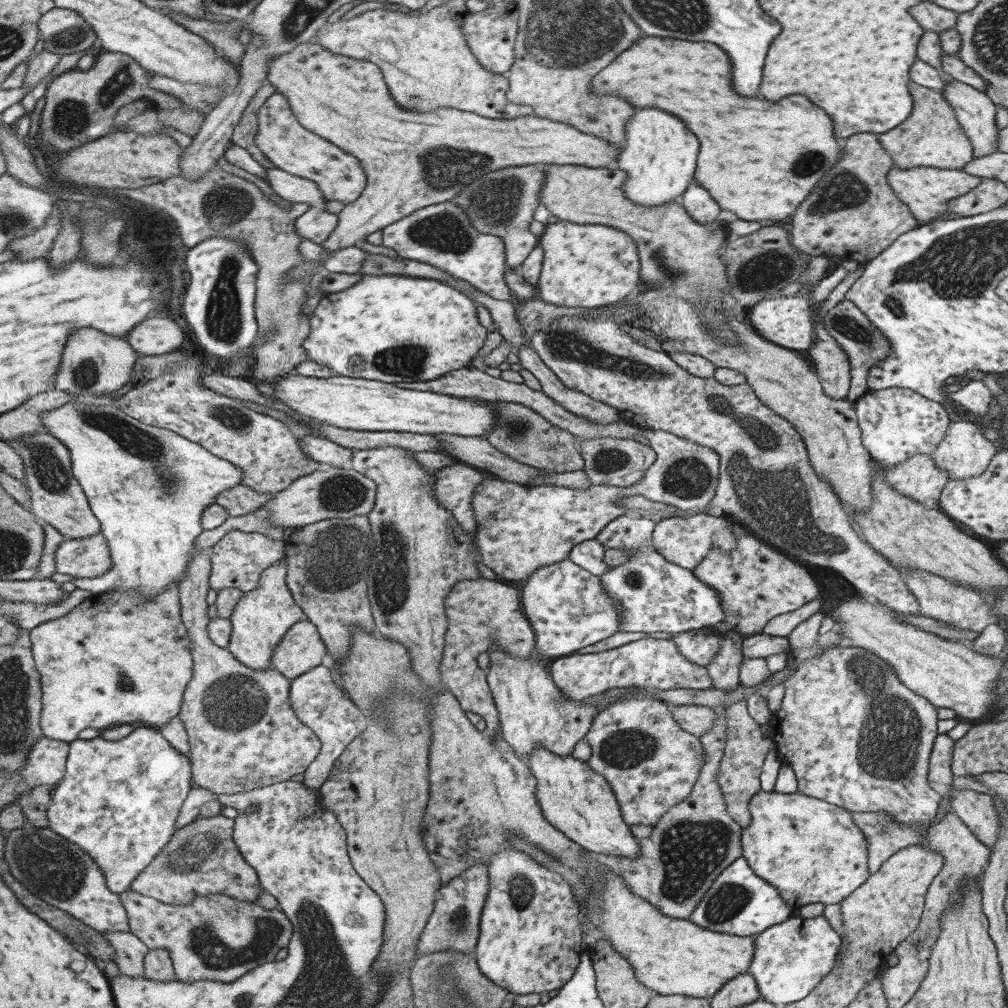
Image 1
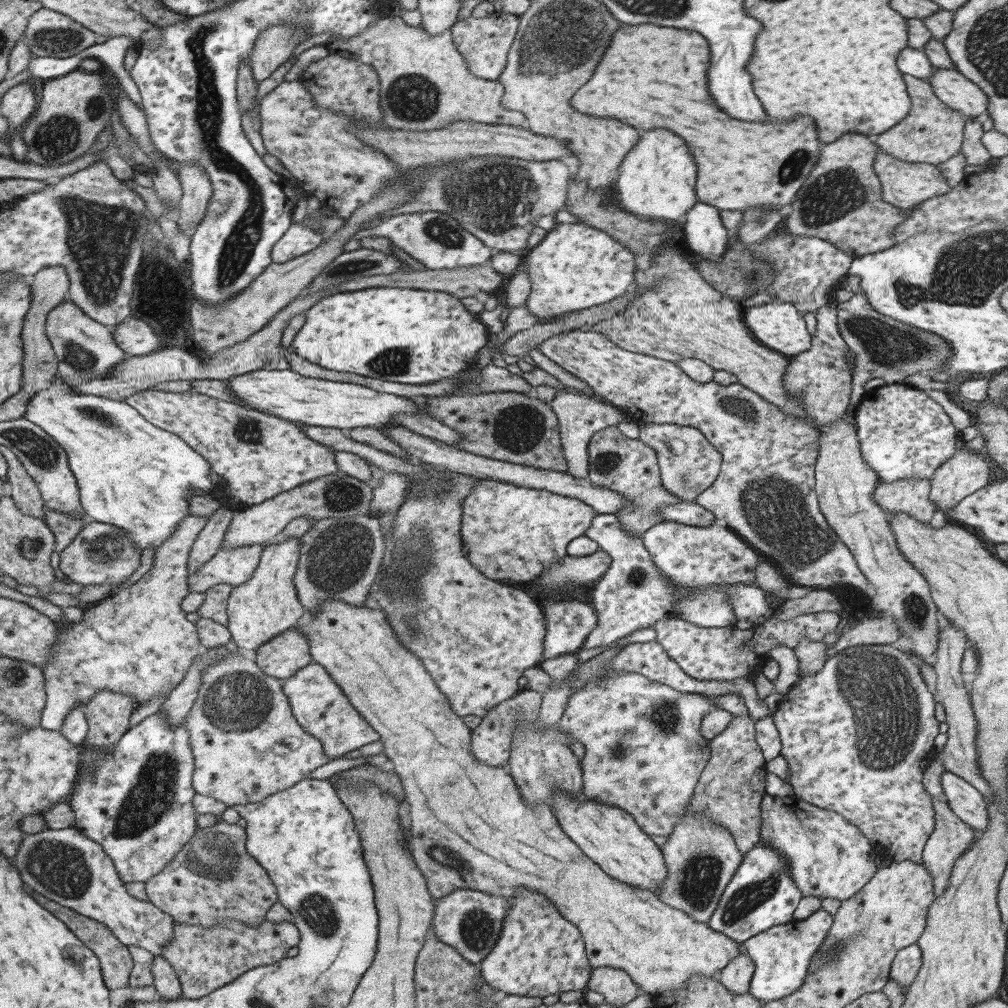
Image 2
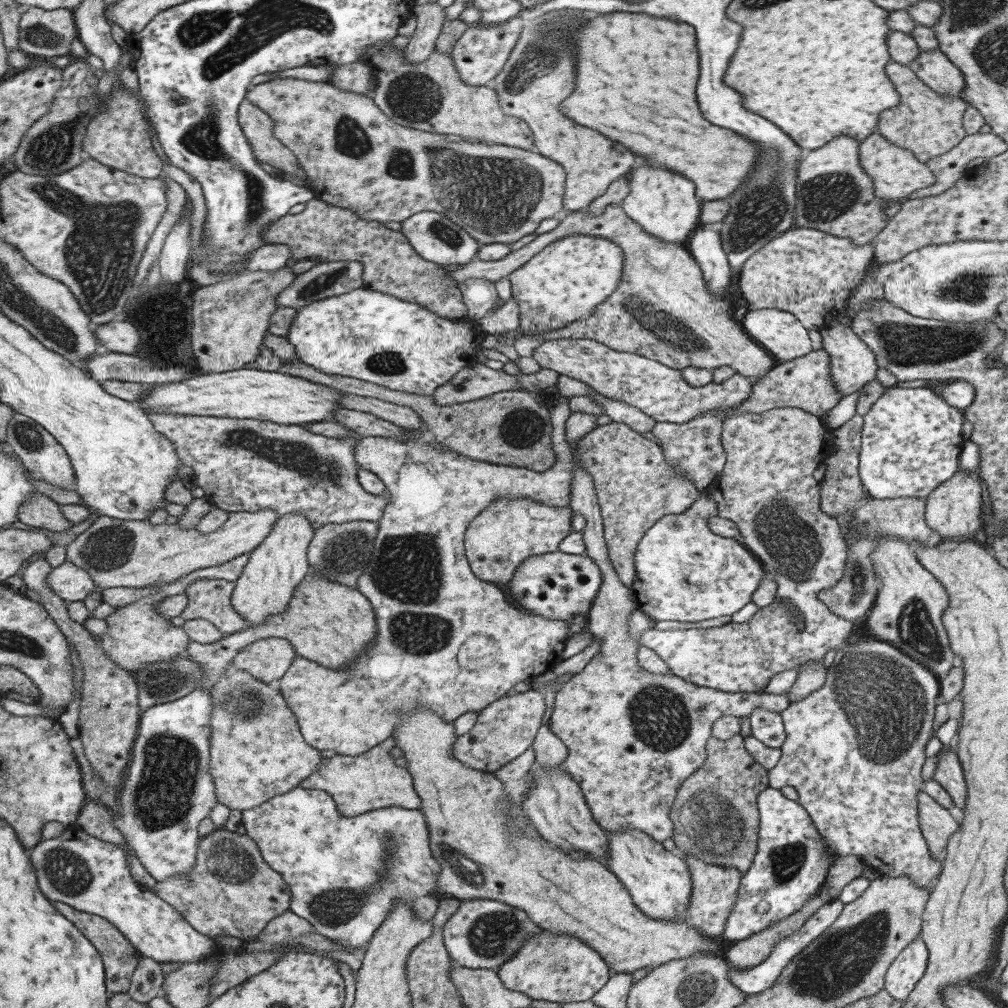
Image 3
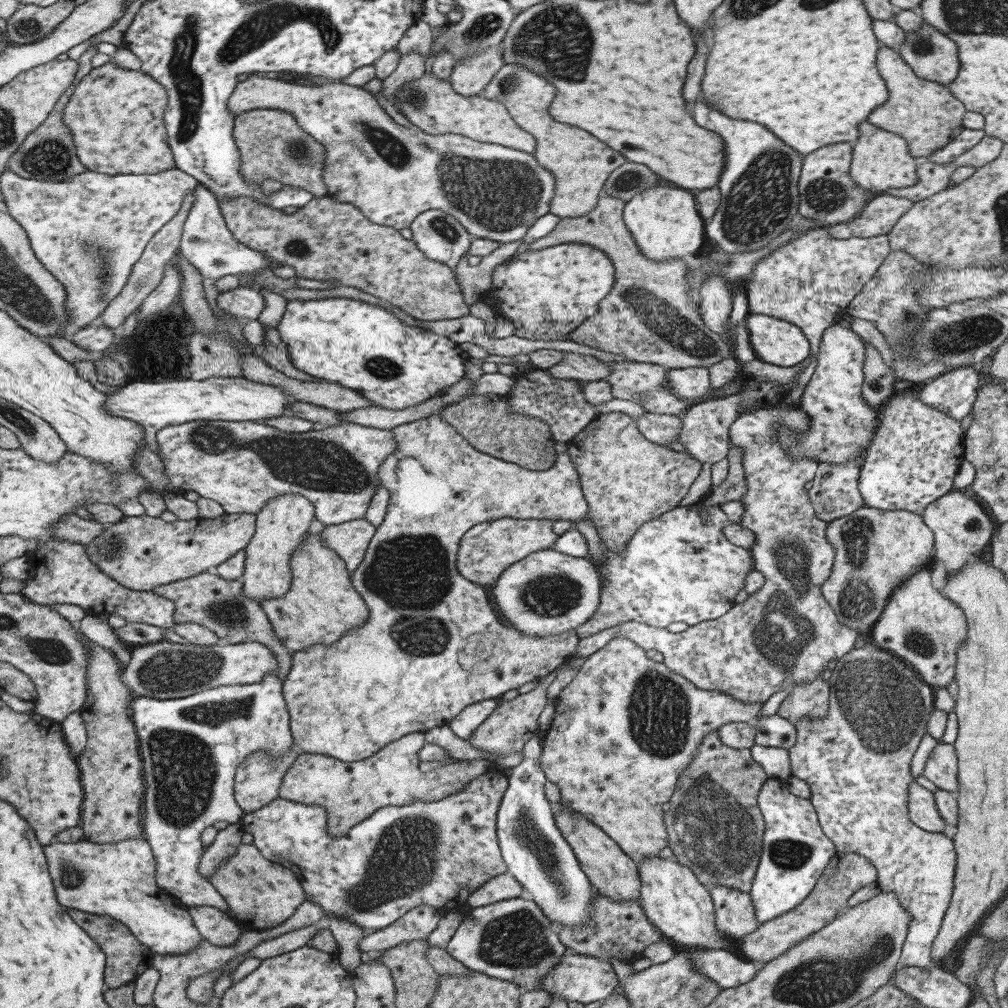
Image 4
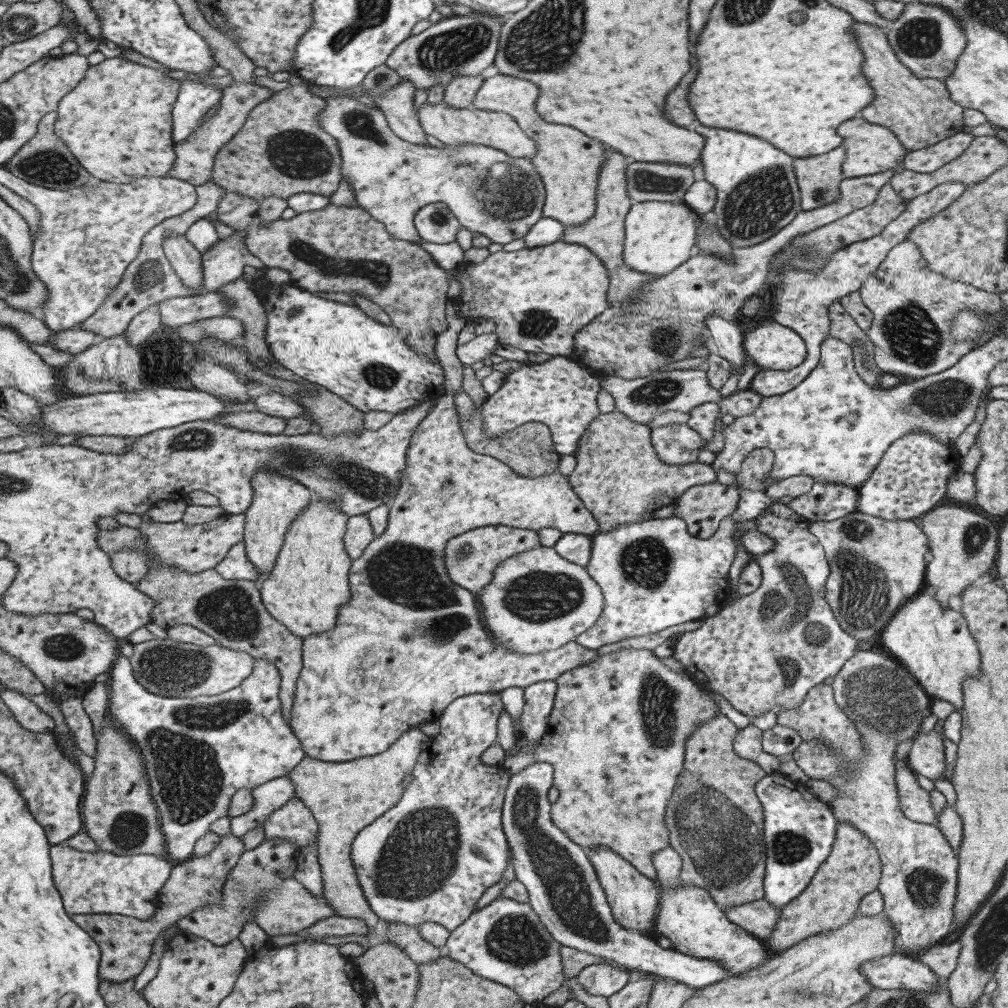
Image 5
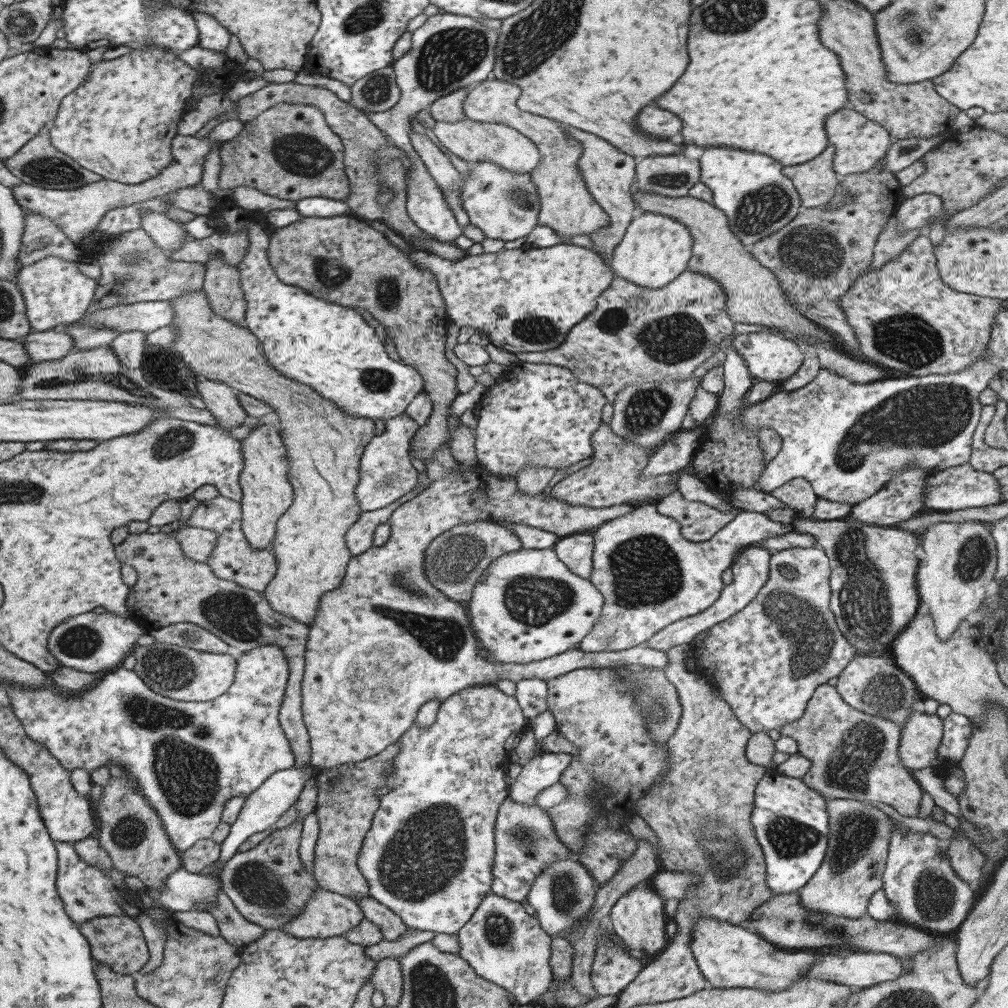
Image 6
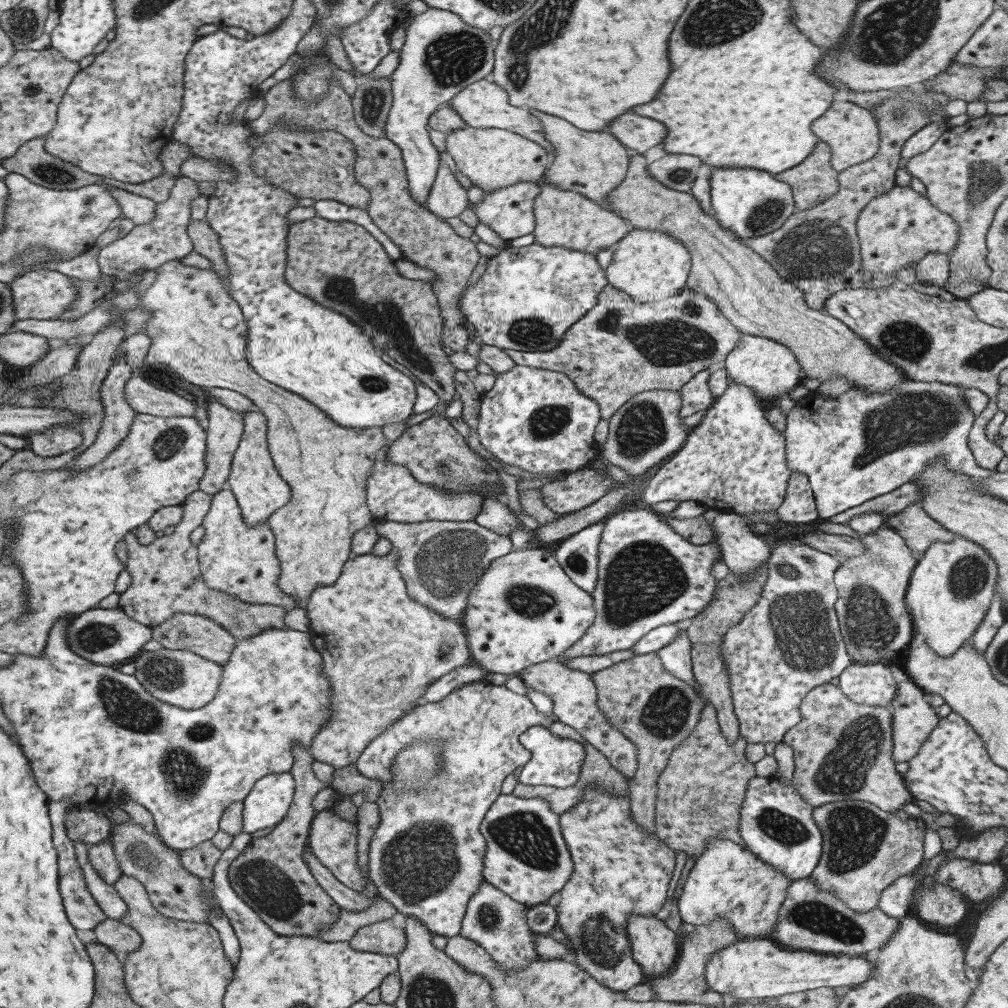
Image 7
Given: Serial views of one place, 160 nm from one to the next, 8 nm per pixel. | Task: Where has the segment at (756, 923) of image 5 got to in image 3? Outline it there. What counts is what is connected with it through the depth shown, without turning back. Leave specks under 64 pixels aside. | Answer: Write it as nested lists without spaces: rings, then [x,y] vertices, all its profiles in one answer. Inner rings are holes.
[[[680,854],[681,859],[688,866],[691,882],[692,897],[686,908],[688,926],[694,927],[707,937],[714,937],[723,933],[725,921],[732,912],[740,888],[740,871],[732,866],[717,866],[697,860],[690,854]]]

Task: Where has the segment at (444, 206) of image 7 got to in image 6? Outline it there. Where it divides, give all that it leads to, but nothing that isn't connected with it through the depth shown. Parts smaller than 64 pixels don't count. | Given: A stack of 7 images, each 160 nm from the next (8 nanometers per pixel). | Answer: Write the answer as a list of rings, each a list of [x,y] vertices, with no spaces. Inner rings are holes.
[[[411,131],[409,138],[418,157],[424,162],[427,172],[441,189],[444,201],[450,212],[453,213],[456,223],[463,228],[468,223],[469,218],[460,201],[462,185],[460,174],[451,165],[448,157],[441,153],[425,135]]]

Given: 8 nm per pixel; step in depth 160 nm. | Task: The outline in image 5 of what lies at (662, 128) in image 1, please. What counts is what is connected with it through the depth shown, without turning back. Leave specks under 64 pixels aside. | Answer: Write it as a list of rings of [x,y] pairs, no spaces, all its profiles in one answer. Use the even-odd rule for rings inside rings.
[[[651,200],[630,205],[630,209],[624,218],[623,264],[635,272],[661,277],[671,272],[673,269],[676,269],[677,266],[683,264],[683,262],[691,256],[689,252],[691,252],[691,248],[695,246],[695,216],[695,212],[684,203],[681,205],[671,205],[671,203],[668,202]]]

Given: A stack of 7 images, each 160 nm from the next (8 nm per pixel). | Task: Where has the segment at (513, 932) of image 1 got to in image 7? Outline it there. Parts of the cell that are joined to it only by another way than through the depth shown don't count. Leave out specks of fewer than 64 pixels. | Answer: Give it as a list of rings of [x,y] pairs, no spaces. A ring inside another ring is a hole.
[[[593,785],[581,786],[582,795],[580,801],[575,803],[572,807],[565,810],[564,813],[558,815],[558,823],[560,826],[560,833],[562,839],[565,841],[567,850],[569,851],[572,860],[572,873],[568,878],[568,881],[561,887],[561,890],[557,893],[554,899],[554,911],[556,912],[556,926],[560,928],[573,951],[573,957],[575,957],[575,964],[582,969],[590,978],[593,978],[595,982],[601,983],[603,986],[616,990],[617,992],[623,992],[629,990],[637,983],[645,981],[645,977],[642,974],[641,967],[633,961],[631,952],[628,946],[628,940],[626,938],[626,922],[630,914],[640,914],[641,916],[654,916],[659,909],[665,905],[665,892],[667,892],[667,883],[673,874],[673,866],[675,864],[674,852],[663,842],[657,835],[650,835],[645,831],[642,831],[638,824],[633,820],[630,811],[630,796],[627,788],[627,795],[610,795],[608,792],[603,792],[601,789],[596,789]]]

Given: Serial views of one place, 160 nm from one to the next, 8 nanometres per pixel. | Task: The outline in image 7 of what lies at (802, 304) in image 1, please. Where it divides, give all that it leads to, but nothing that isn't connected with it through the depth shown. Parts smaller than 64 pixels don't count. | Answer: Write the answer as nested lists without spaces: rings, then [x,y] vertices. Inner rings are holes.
[[[750,334],[740,335],[736,345],[726,354],[720,366],[727,373],[730,382],[742,384],[750,388],[757,398],[767,400],[779,394],[787,394],[789,390],[798,386],[802,377],[799,363],[786,346],[770,338]]]

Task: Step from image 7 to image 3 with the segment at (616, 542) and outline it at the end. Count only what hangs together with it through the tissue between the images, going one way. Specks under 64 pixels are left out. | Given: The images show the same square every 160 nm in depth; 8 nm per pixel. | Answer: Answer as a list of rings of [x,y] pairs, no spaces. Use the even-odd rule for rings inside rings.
[[[697,499],[679,514],[665,514],[657,520],[638,540],[633,562],[635,578],[628,588],[635,608],[649,618],[677,620],[677,622],[701,622],[721,616],[731,616],[750,602],[753,592],[765,576],[758,559],[744,546],[732,538],[717,536],[707,528],[707,516],[711,509],[704,499]]]

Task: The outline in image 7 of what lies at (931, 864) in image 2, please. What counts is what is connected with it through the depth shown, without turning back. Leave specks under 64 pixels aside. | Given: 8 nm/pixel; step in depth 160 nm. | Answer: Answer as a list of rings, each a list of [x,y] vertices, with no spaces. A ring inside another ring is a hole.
[[[825,683],[814,686],[798,706],[800,721],[785,732],[782,742],[792,750],[794,769],[791,785],[797,794],[814,809],[840,800],[863,801],[885,812],[901,809],[912,799],[902,775],[895,771],[892,759],[890,709],[882,706],[857,704],[849,700],[838,686]]]

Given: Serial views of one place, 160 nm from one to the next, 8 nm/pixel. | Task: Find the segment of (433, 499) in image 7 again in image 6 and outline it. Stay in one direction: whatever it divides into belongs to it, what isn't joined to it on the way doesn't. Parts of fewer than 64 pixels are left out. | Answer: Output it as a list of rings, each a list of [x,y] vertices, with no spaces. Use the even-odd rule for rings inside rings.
[[[403,412],[384,421],[384,431],[374,434],[365,445],[357,465],[359,481],[354,491],[355,500],[362,512],[380,509],[394,502],[401,504],[417,488],[417,472],[408,458],[410,440],[417,429],[418,424]]]

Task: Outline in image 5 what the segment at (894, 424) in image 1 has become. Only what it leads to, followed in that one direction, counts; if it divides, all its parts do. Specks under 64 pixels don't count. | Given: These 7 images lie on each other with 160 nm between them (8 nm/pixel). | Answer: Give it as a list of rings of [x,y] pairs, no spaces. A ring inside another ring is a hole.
[[[910,430],[888,446],[879,463],[873,467],[873,473],[858,488],[856,510],[887,521],[918,521],[943,498],[947,480],[961,462],[962,457],[953,445],[942,444],[928,432]]]

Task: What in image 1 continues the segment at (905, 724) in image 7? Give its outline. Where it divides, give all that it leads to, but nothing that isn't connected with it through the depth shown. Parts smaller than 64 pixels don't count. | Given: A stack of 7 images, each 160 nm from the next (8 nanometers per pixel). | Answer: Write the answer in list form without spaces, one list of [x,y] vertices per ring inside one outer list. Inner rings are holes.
[[[963,789],[948,796],[953,814],[988,848],[995,842],[1000,818],[988,794]]]

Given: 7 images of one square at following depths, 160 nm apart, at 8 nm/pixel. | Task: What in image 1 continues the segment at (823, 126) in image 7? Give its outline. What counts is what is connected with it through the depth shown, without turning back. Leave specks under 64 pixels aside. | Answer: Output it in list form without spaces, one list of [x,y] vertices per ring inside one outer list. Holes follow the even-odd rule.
[[[893,166],[886,174],[886,181],[895,193],[895,196],[903,204],[907,205],[909,212],[916,218],[919,224],[922,224],[937,218],[947,218],[947,214],[950,214],[950,212],[946,210],[946,202],[968,193],[982,179],[979,176],[967,174],[959,169],[917,167],[901,170]]]

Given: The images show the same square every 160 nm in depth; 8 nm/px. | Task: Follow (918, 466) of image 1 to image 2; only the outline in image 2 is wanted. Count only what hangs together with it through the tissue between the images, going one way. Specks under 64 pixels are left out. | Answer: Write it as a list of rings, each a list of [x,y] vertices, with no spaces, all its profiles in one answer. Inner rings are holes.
[[[901,478],[891,483],[878,482],[873,503],[886,513],[902,512],[927,525],[936,506],[929,501],[929,478]]]

